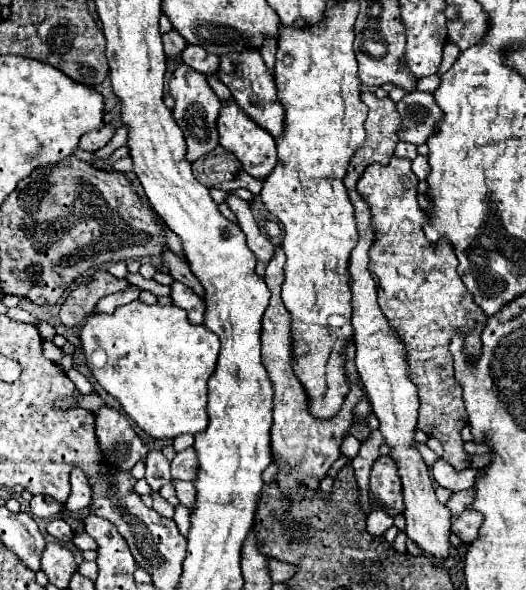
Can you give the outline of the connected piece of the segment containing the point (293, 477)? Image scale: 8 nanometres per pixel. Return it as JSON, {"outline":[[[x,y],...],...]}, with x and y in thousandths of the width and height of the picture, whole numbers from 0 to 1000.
{"outline":[[[530,414],[523,420],[519,441],[508,447],[504,458],[504,478],[515,492],[515,508],[511,519],[500,532],[500,559],[496,559],[496,600],[500,600],[500,617],[511,631],[511,641],[519,647],[519,725],[515,725],[515,759],[523,769],[523,780],[530,783],[530,824],[538,834],[553,827],[572,827],[580,824],[584,807],[614,810],[629,786],[644,776],[648,769],[648,749],[663,736],[663,725],[671,722],[671,695],[683,685],[686,671],[694,668],[686,641],[675,627],[671,607],[675,607],[675,583],[663,576],[656,583],[652,603],[656,603],[656,637],[663,651],[663,668],[652,678],[652,688],[641,705],[625,712],[599,708],[587,698],[587,671],[568,647],[568,641],[557,631],[557,566],[553,566],[553,532],[546,532],[546,522],[534,515],[534,485],[538,485],[538,451],[542,451],[542,431],[538,417]]]}

